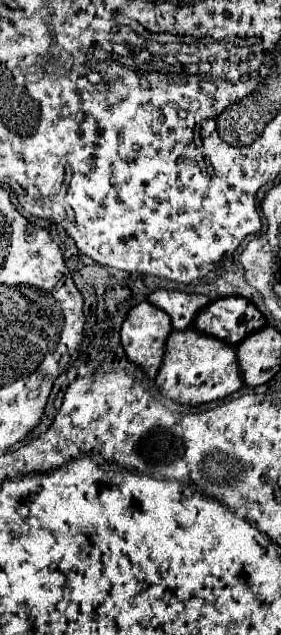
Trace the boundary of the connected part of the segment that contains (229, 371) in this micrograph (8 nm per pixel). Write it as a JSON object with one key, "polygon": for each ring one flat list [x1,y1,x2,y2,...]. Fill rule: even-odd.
{"polygon":[[187,328,181,332,173,330,169,334,155,386,165,398,171,398,177,404,199,406,213,400,223,400,225,396,239,390,243,380,235,350,231,346,221,344,221,340,213,340,213,336,205,336,203,332]]}

